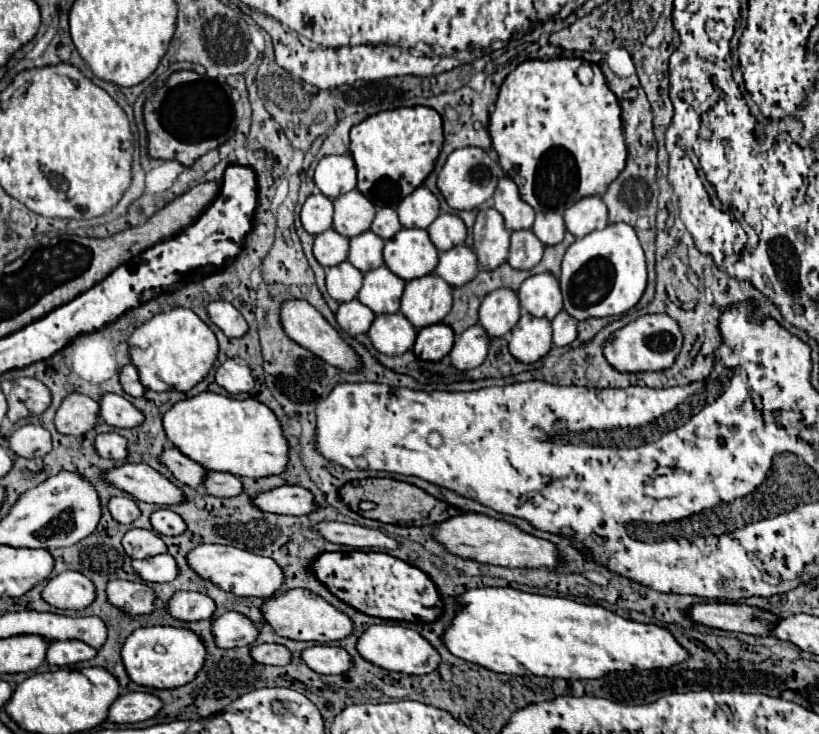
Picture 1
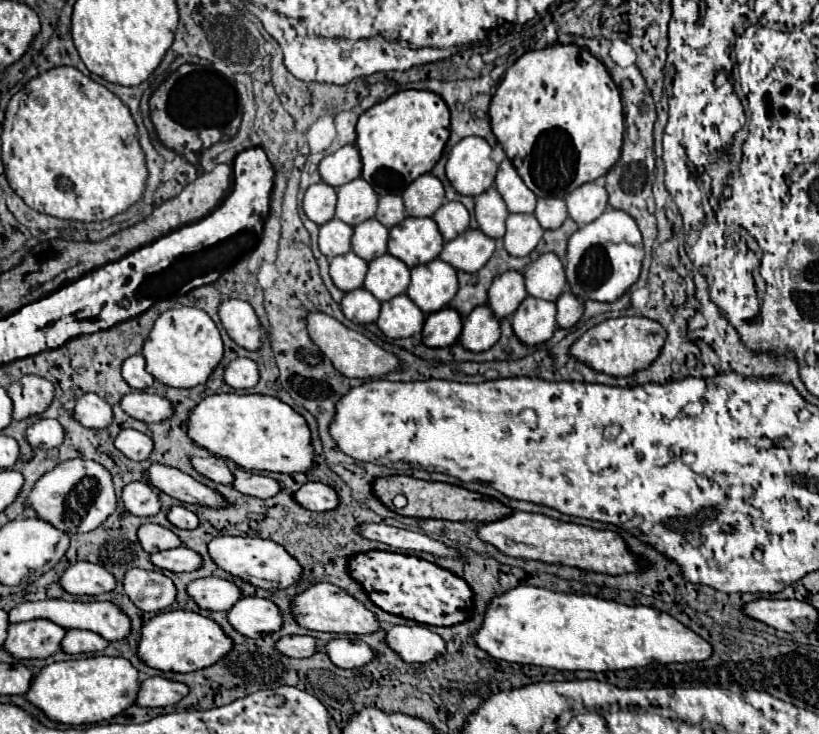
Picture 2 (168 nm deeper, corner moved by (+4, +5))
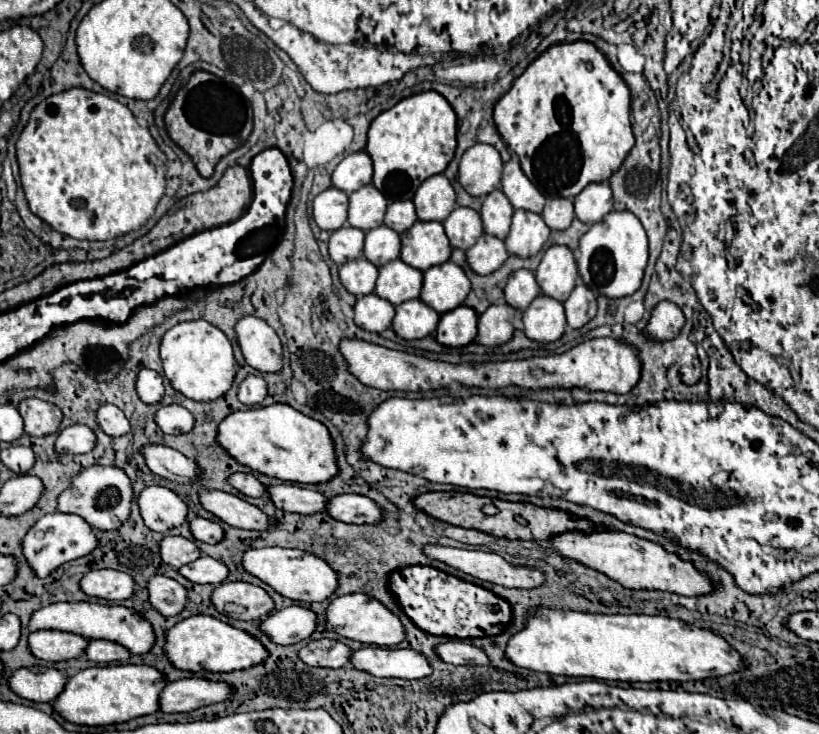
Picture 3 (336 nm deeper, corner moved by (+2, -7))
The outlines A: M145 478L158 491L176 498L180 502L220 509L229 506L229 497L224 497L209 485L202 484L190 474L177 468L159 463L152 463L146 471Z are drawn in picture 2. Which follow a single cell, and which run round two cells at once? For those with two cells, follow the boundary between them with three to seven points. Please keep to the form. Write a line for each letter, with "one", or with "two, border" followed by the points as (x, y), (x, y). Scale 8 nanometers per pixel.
A: one

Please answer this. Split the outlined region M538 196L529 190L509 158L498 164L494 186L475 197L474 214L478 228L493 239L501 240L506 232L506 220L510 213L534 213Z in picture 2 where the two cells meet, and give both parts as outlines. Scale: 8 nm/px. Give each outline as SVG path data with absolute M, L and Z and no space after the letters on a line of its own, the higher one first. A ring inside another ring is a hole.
M509 158L498 164L494 186L503 196L509 213L534 213L538 196L527 188Z
M496 186L475 197L475 218L478 228L493 239L501 240L506 232L506 220L509 216L509 209L503 196Z

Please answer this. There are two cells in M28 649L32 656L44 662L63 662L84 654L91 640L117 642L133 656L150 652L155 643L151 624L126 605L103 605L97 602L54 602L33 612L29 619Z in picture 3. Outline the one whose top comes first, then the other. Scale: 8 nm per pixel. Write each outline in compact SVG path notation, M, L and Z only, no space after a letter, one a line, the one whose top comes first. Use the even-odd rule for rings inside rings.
M54 602L33 612L27 628L33 633L38 630L61 630L79 634L85 640L109 640L117 642L133 656L143 655L150 652L155 643L155 634L151 624L126 605L103 605L97 602Z
M47 629L30 633L28 641L32 656L44 662L55 663L81 657L90 642L79 634Z

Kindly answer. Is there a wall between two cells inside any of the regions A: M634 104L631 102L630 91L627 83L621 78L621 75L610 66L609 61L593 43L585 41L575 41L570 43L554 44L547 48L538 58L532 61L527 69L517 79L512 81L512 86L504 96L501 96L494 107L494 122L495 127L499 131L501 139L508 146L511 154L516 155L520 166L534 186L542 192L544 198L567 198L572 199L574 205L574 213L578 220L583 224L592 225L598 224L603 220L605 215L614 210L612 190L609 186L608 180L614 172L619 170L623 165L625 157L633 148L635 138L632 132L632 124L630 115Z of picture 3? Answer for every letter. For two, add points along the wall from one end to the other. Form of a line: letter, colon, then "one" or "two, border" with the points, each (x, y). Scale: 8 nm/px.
A: two, border (607, 181), (601, 180), (589, 183), (572, 199)

